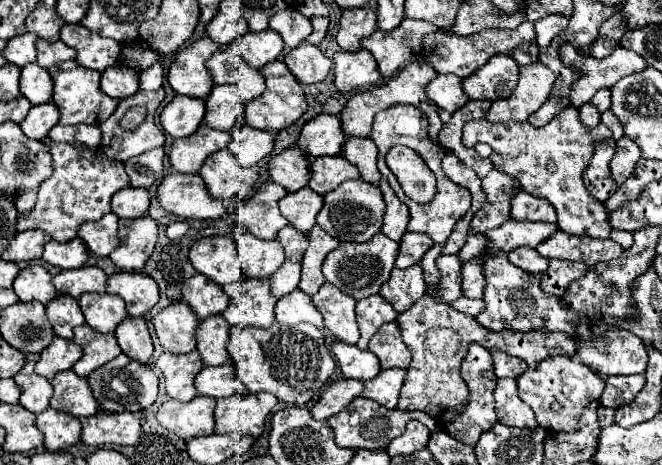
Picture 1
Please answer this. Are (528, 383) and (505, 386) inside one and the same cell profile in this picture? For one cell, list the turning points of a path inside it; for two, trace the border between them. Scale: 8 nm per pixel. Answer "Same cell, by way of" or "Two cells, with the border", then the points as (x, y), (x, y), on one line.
Two cells, with the border (516, 379), (519, 396), (534, 411), (539, 426)

